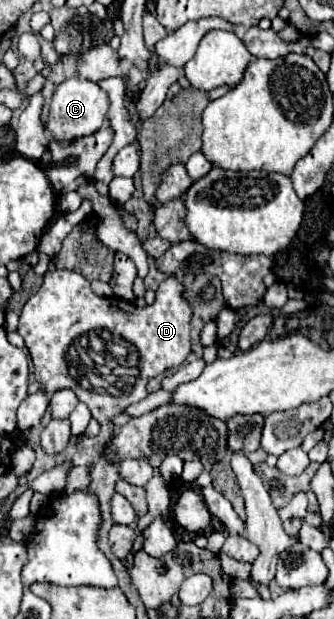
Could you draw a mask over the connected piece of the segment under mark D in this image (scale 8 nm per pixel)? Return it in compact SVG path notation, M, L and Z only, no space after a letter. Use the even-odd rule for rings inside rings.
M47 270L43 278L43 286L23 306L17 332L25 340L37 382L47 396L71 388L103 426L129 404L143 400L149 380L187 360L191 352L189 322L193 306L183 296L185 284L181 280L167 276L157 288L155 302L139 308L115 296L97 296L89 280L73 270ZM93 336L103 342L103 350L93 348Z

